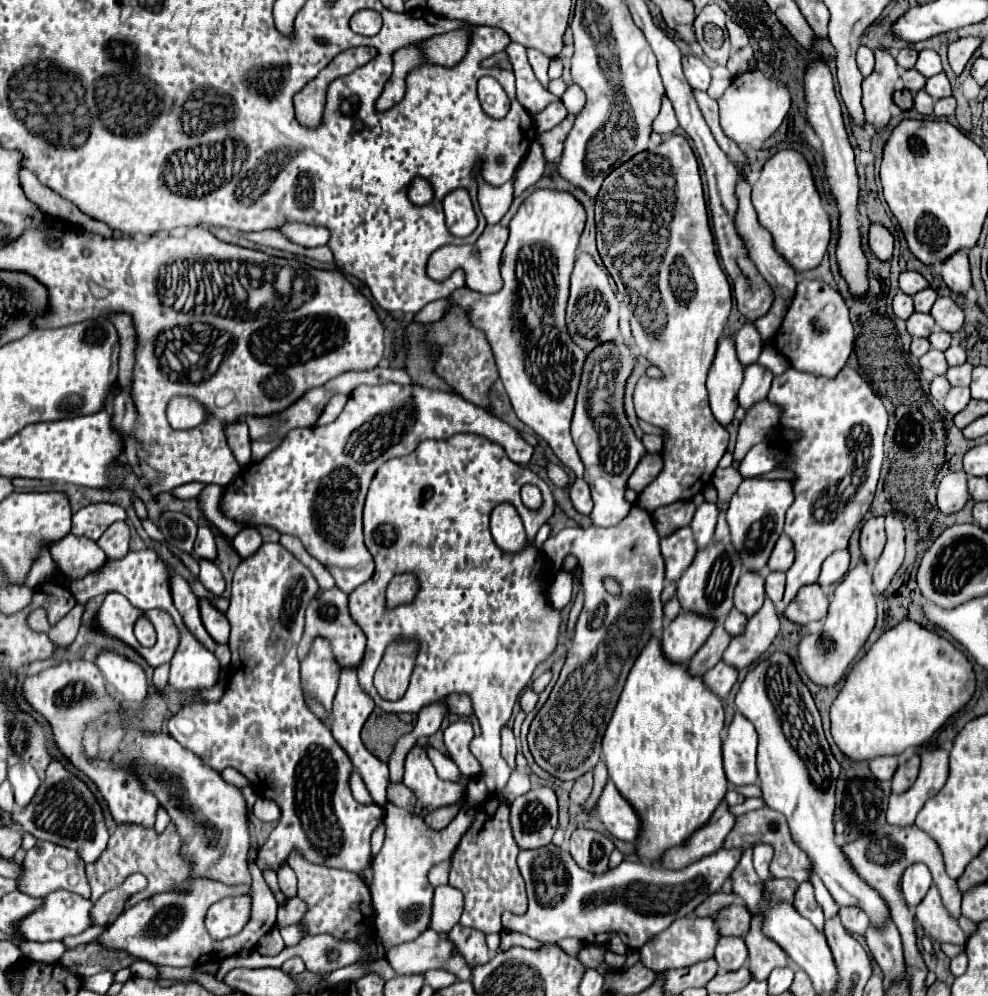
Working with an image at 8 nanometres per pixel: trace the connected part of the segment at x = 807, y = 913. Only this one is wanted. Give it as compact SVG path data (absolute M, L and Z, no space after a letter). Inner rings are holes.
M801 882L799 884L799 890L795 894L795 910L813 922L813 926L817 930L823 932L823 924L825 924L825 916L823 916L823 908L817 904L815 900L815 894L813 894L813 886L809 882Z

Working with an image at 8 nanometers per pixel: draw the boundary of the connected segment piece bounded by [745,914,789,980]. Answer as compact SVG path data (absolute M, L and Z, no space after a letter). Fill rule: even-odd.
M755 914L751 922L751 930L745 936L745 944L749 948L749 968L755 980L765 980L773 968L789 966L789 956L783 948L771 938L763 936L763 916Z

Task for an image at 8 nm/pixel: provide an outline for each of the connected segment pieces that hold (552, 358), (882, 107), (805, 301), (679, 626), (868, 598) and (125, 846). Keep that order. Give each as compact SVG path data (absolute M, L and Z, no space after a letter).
M537 188L509 222L509 240L501 258L503 288L487 296L459 288L449 296L443 316L453 308L463 308L471 324L485 334L517 418L533 428L575 472L577 480L569 486L569 496L579 512L589 514L591 490L583 480L583 462L569 432L587 352L571 340L565 326L569 274L583 226L585 208L571 192Z
M877 48L873 54L875 68L863 80L863 108L867 124L871 124L875 130L883 130L891 118L889 106L899 80L899 66L885 48Z
M799 280L793 302L775 334L775 348L789 360L789 364L801 372L835 378L853 350L853 340L849 310L841 294L821 280Z
M681 612L671 624L663 628L663 656L673 664L687 664L693 654L705 644L713 628L715 624L707 624L703 616L691 616L691 612Z
M861 562L853 570L849 570L843 582L835 588L829 612L819 622L819 630L815 634L803 636L803 640L797 644L799 664L809 676L809 680L821 688L835 686L845 676L845 670L855 660L859 650L865 646L869 634L875 628L875 620L877 620L877 604L871 586L871 572L867 564Z
M119 824L111 834L109 846L99 856L99 860L95 864L87 864L87 878L91 878L91 892L93 892L91 900L93 902L99 900L105 892L119 886L133 872L141 872L149 880L149 884L145 892L133 894L127 906L151 898L153 894L167 892L189 876L191 862L181 854L181 838L179 832L175 830L175 824L169 824L161 834L155 828L147 828L141 824Z

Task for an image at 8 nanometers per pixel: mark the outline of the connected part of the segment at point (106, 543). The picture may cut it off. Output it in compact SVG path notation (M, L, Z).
M115 522L97 540L97 546L107 554L109 560L123 558L129 552L129 526L127 522Z

